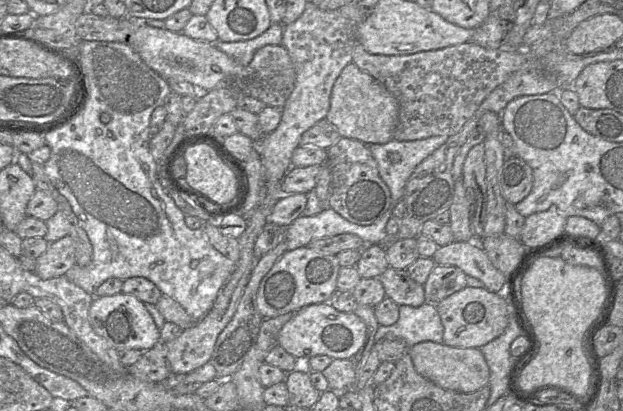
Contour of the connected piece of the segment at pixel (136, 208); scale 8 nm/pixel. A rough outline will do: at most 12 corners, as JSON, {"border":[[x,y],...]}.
{"border":[[80,41],[82,97],[43,170],[87,233],[92,295],[145,277],[195,322],[236,263],[158,180],[172,90]]}

